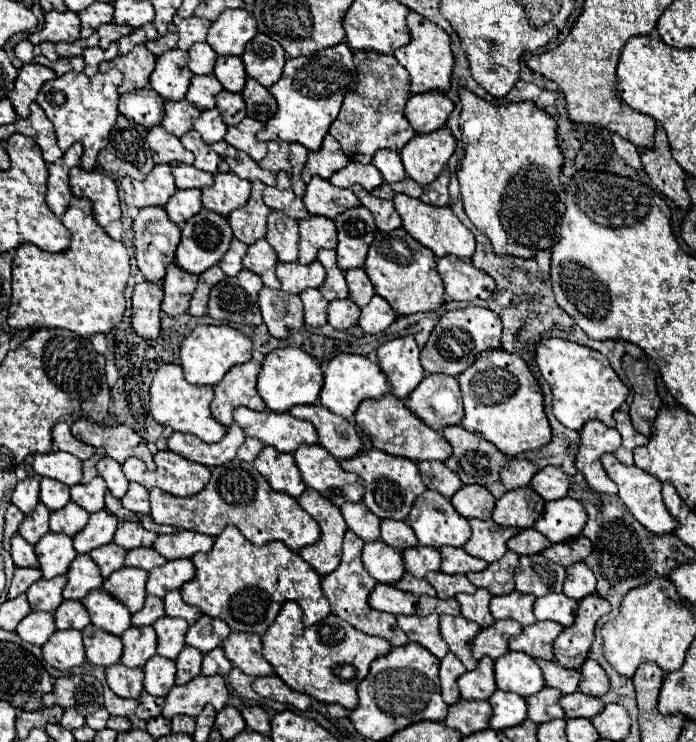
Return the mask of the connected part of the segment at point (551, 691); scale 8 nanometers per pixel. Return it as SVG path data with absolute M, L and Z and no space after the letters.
M544 686L540 692L532 694L526 698L528 702L528 718L536 724L544 724L556 718L566 718L564 710L560 708L558 700L560 700L562 692L550 686Z

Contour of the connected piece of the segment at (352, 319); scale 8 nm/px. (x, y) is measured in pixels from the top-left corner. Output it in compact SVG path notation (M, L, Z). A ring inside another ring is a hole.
M350 298L330 302L330 306L328 306L328 322L336 330L346 330L346 328L358 324L358 318L360 318L360 308Z

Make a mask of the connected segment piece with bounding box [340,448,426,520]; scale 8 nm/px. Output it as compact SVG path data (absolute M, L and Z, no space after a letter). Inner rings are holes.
M362 450L360 454L356 454L354 458L348 460L340 460L340 466L348 472L358 474L364 480L364 504L368 506L368 510L372 510L378 518L394 518L394 520L406 520L406 516L410 514L410 508L414 504L414 500L426 490L418 466L416 462L408 460L408 458L396 458L390 454L384 454L382 450Z

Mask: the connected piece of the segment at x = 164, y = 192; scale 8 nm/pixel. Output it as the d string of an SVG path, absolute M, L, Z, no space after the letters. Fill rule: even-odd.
M160 164L160 166L154 166L142 182L130 176L124 176L122 190L124 190L126 206L136 206L136 208L164 206L176 192L176 184L174 184L170 166Z

